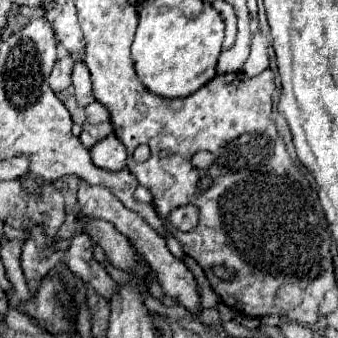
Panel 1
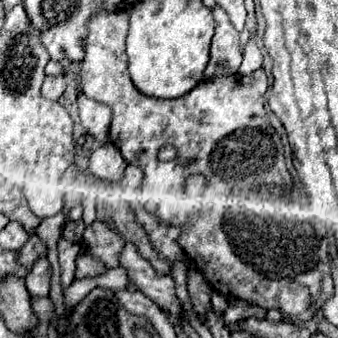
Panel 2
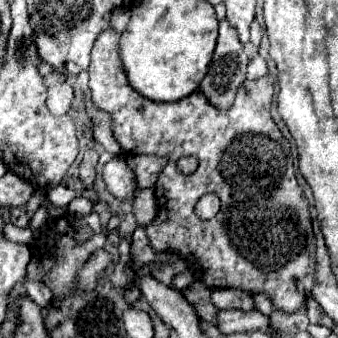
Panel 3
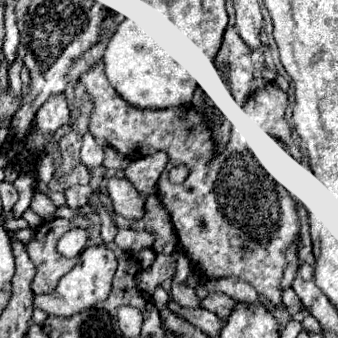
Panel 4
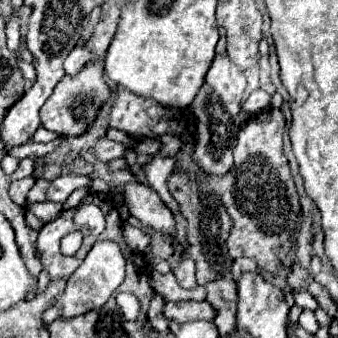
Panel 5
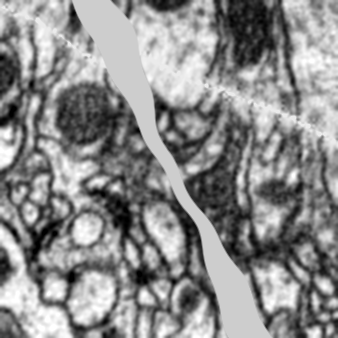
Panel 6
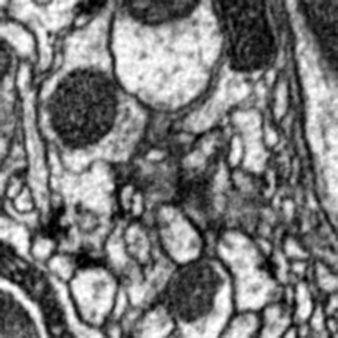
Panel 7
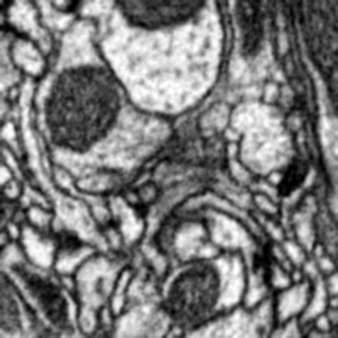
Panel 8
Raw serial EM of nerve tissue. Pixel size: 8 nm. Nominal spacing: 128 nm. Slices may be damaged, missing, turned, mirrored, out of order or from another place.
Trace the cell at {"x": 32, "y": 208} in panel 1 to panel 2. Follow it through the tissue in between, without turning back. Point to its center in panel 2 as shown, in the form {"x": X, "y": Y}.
{"x": 7, "y": 198}

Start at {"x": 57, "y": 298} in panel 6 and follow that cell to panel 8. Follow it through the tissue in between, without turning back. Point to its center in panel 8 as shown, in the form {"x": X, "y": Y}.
{"x": 68, "y": 259}

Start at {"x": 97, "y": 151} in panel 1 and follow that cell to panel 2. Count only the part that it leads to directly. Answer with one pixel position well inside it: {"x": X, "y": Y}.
{"x": 107, "y": 162}

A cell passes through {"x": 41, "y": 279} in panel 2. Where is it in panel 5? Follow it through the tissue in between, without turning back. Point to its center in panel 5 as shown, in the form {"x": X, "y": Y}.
{"x": 91, "y": 287}

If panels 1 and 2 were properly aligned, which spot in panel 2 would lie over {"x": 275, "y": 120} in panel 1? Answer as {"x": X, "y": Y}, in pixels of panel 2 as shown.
{"x": 270, "y": 119}

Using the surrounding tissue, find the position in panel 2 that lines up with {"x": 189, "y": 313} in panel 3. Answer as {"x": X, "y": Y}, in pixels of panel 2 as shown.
{"x": 194, "y": 314}

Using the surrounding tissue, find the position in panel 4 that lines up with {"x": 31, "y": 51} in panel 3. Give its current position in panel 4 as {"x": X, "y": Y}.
{"x": 23, "y": 60}

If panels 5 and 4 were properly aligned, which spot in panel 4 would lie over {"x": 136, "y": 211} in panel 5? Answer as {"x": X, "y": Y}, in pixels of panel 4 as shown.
{"x": 131, "y": 217}

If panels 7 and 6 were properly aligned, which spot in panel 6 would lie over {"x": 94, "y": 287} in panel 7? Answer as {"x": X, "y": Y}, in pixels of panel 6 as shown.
{"x": 93, "y": 294}

